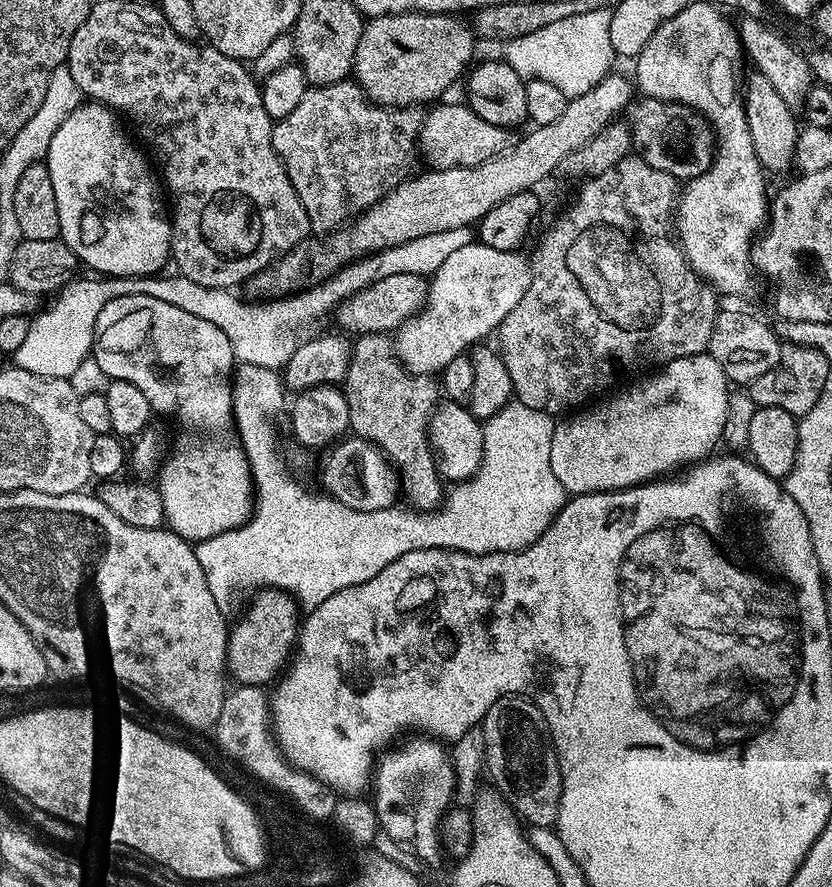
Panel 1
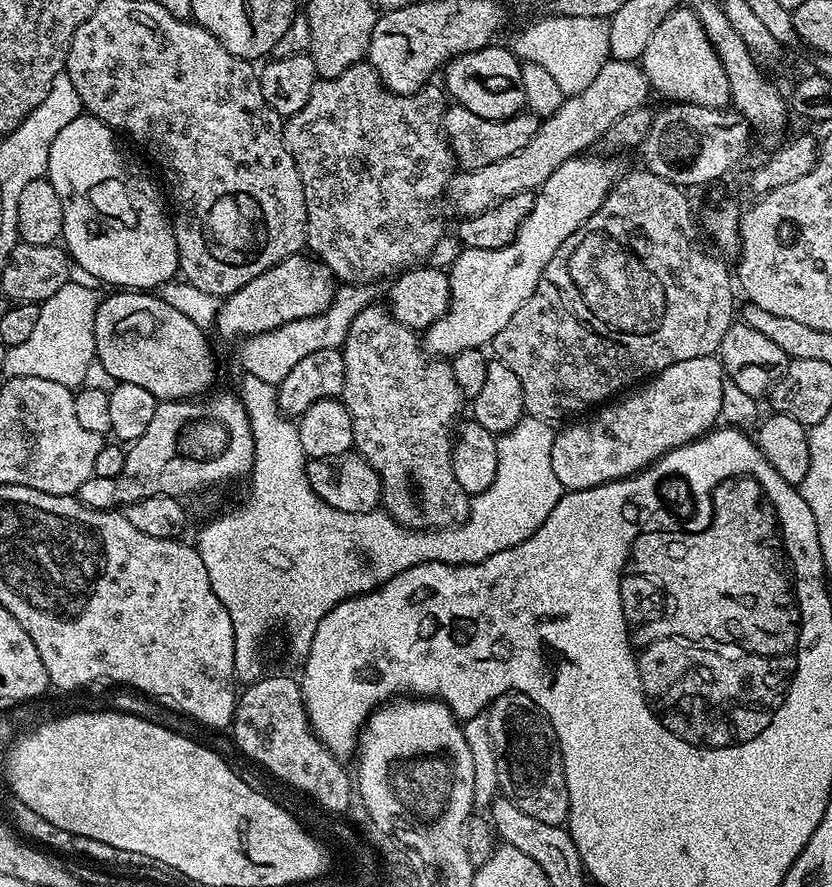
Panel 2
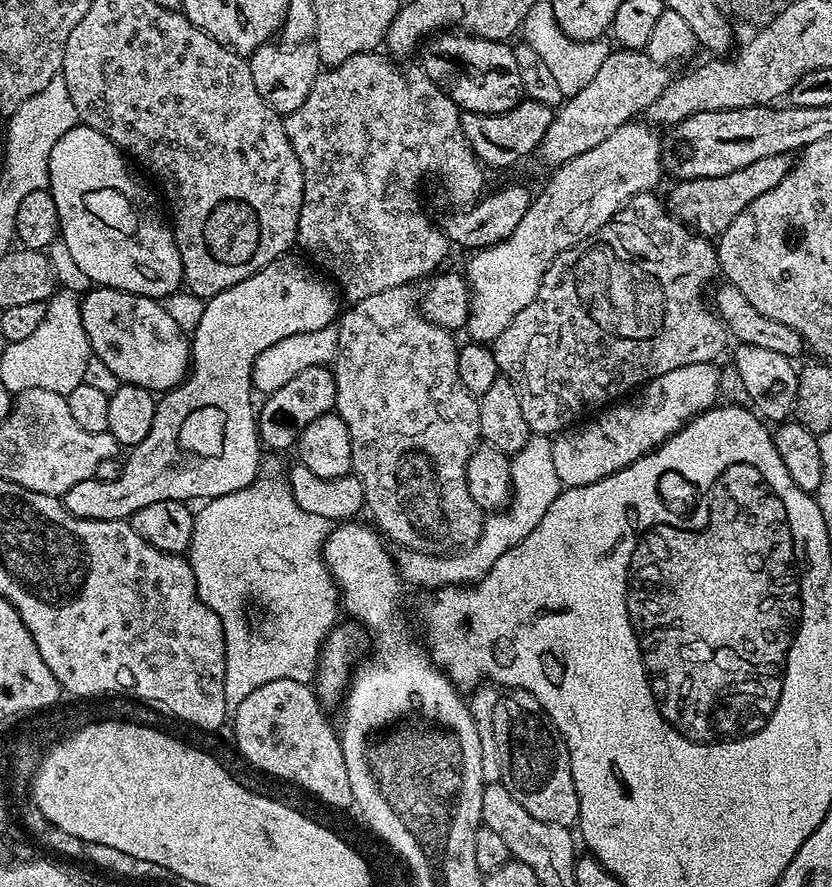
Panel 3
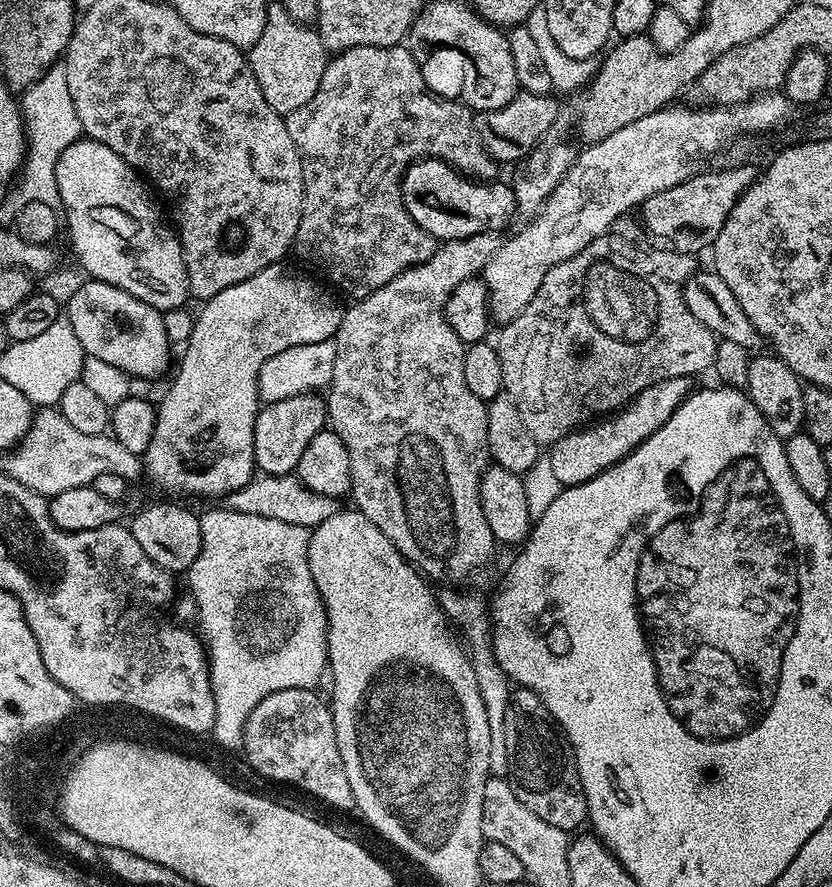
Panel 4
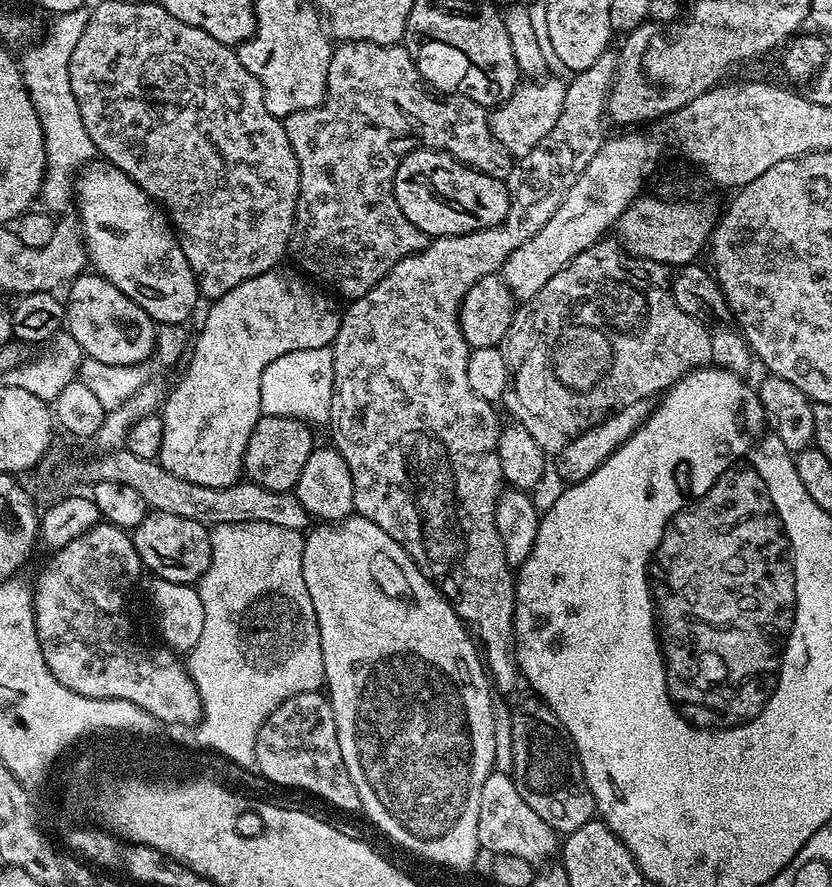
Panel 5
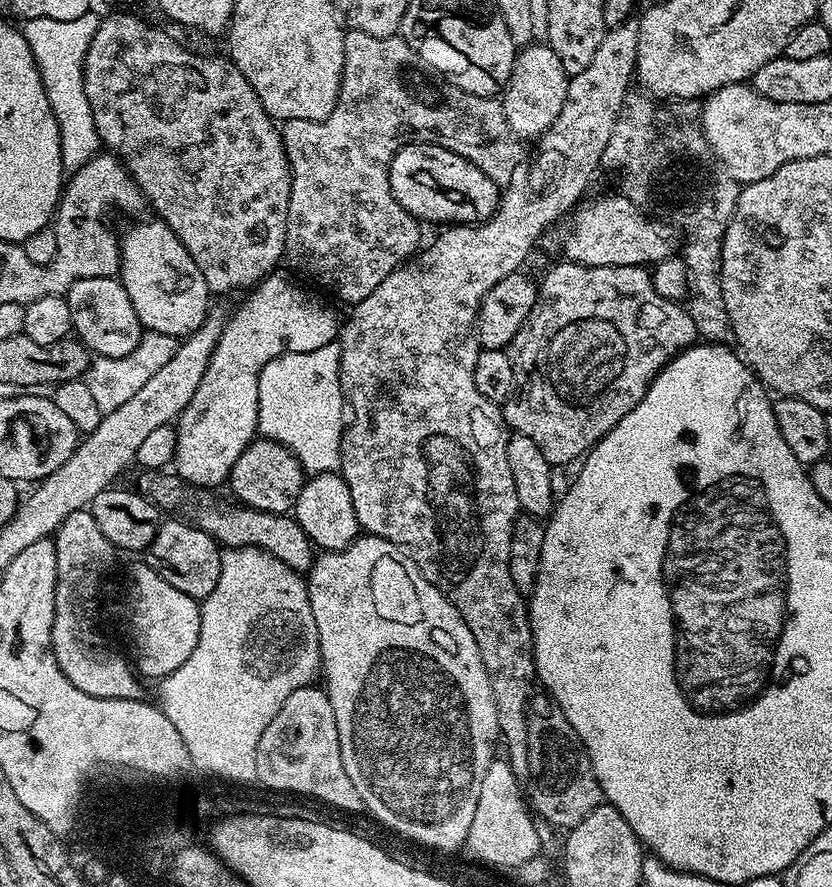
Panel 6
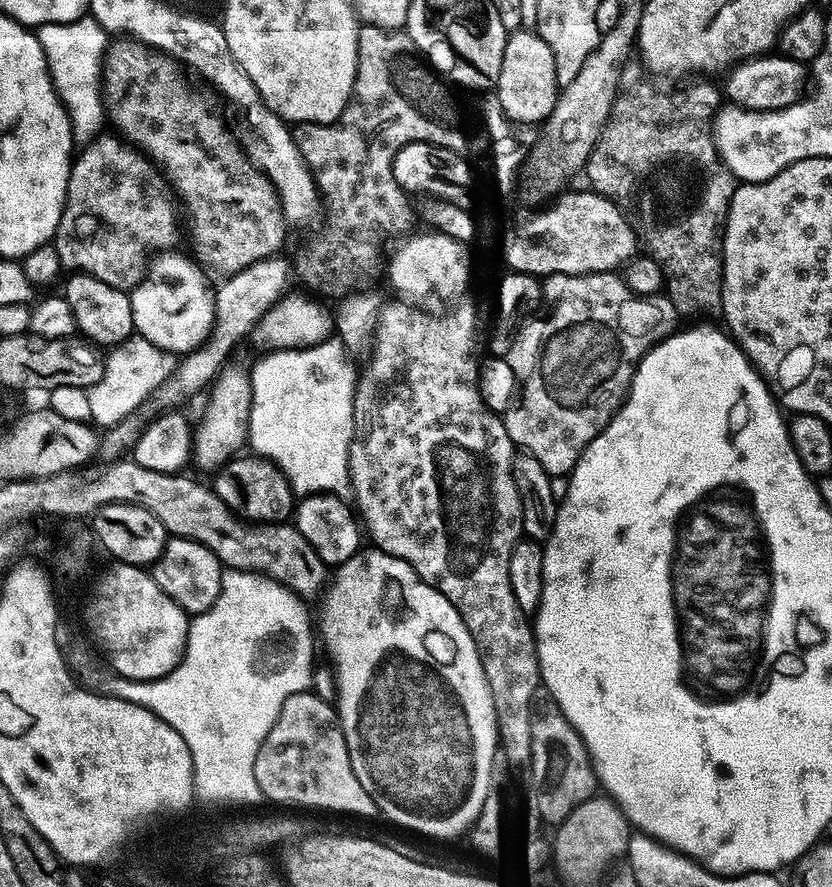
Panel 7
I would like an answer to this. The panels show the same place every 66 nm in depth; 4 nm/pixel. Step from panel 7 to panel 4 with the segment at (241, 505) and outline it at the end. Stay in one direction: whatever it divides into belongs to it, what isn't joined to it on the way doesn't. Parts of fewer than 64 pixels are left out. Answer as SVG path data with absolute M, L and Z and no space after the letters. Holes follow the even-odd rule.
M315 391L303 392L290 398L282 398L273 404L264 404L254 422L255 467L264 476L291 476L302 458L302 450L310 446L314 434L325 431L328 409L323 395Z

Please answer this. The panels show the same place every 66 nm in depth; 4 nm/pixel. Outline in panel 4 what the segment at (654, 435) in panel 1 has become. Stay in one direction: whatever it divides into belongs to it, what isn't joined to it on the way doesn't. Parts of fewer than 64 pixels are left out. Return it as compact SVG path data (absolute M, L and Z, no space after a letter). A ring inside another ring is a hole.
M687 376L668 378L658 382L654 386L650 386L638 393L633 400L628 401L625 407L605 415L603 418L597 419L595 422L589 423L575 432L566 434L558 443L551 445L550 452L552 453L547 459L550 462L550 466L554 466L554 474L558 477L560 485L565 488L573 488L575 484L590 482L590 478L602 474L608 468L616 465L622 458L626 458L643 440L650 438L650 434L654 434L654 430L658 430L670 419L676 407L690 395L688 384L690 384L690 380Z

